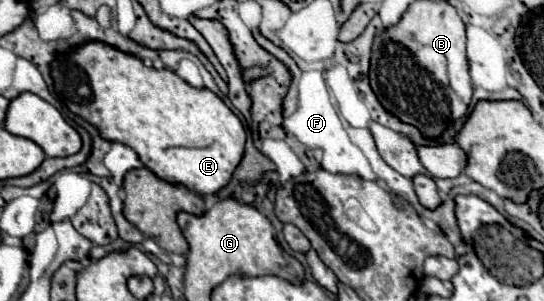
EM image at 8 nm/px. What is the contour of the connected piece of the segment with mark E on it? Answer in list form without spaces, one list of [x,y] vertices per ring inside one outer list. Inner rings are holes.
[[[85,42],[65,54],[55,52],[55,60],[51,62],[51,78],[57,98],[73,114],[93,124],[105,140],[121,142],[133,148],[139,160],[159,178],[183,184],[201,196],[221,190],[229,182],[235,166],[243,156],[247,134],[239,118],[225,106],[225,102],[217,94],[207,88],[195,88],[187,84],[169,68],[147,68],[135,54],[111,48],[111,44]]]

